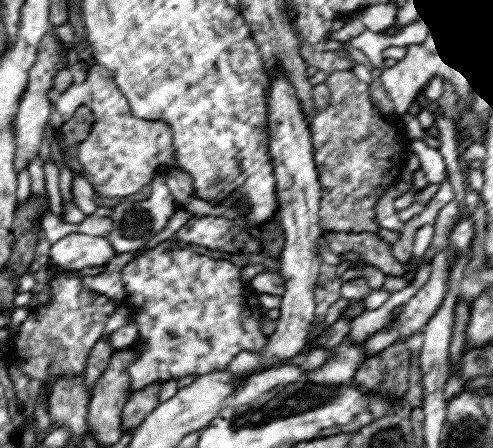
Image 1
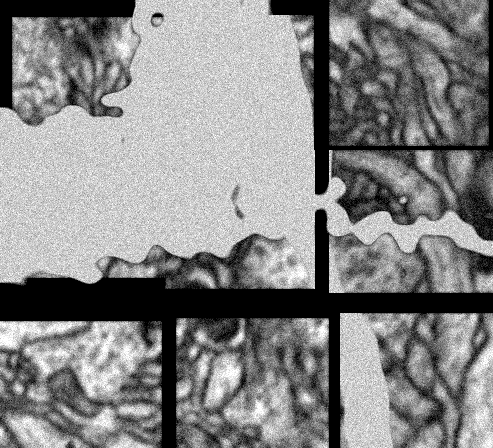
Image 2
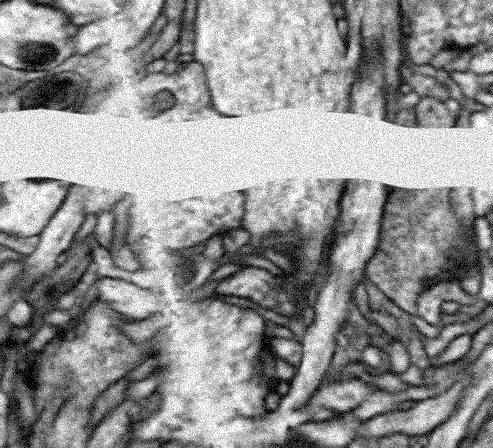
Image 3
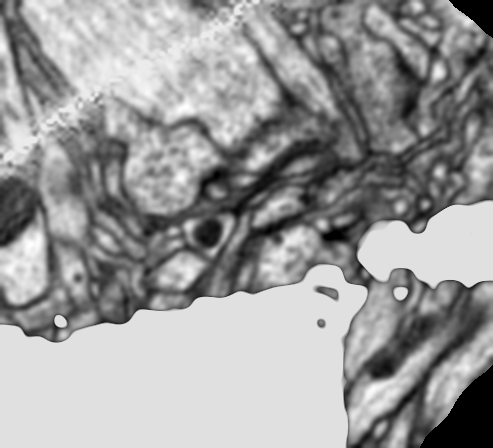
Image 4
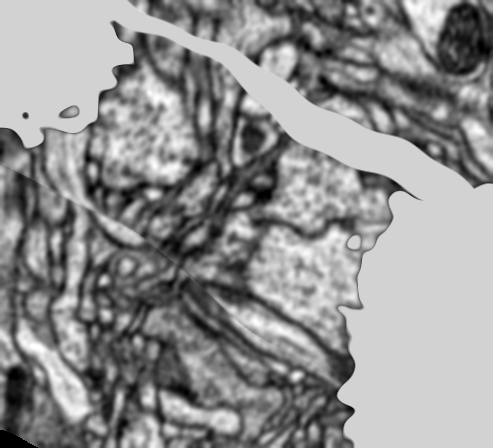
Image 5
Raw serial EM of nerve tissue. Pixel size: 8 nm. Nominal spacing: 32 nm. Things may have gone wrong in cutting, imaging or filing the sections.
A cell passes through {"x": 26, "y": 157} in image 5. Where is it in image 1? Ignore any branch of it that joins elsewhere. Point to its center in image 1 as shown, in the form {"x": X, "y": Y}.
{"x": 339, "y": 368}

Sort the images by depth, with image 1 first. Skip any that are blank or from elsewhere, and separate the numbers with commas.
1, 3, 2, 4, 5

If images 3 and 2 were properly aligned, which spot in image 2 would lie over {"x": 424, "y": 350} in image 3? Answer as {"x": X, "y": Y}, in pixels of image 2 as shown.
{"x": 361, "y": 66}

